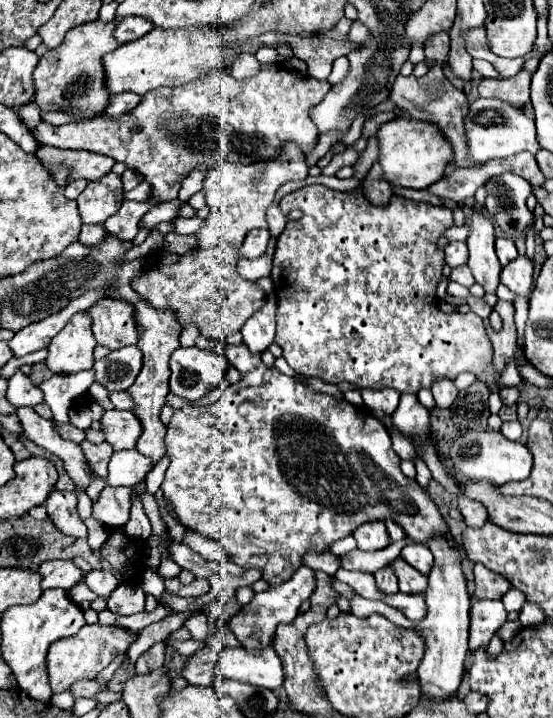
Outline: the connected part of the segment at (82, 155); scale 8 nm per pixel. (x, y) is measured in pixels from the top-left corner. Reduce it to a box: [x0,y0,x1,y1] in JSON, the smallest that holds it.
[35,142,117,186]

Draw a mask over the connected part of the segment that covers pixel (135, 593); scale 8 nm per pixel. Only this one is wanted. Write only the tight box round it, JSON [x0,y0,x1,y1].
[109,582,145,614]

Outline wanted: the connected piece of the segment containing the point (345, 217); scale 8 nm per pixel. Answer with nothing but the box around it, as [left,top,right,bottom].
[271,184,493,394]

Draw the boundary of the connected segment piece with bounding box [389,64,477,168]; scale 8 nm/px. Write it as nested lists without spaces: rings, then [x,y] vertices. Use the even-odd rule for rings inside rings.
[[[435,64],[425,76],[415,78],[415,76],[397,76],[393,90],[391,90],[391,98],[405,114],[409,114],[411,118],[417,120],[425,120],[431,124],[437,124],[443,132],[443,136],[453,144],[455,150],[455,166],[457,168],[471,168],[477,166],[471,158],[469,158],[469,150],[467,150],[467,138],[465,138],[465,116],[469,110],[469,102],[467,96],[455,88],[445,76],[443,76],[443,68],[439,64]]]

